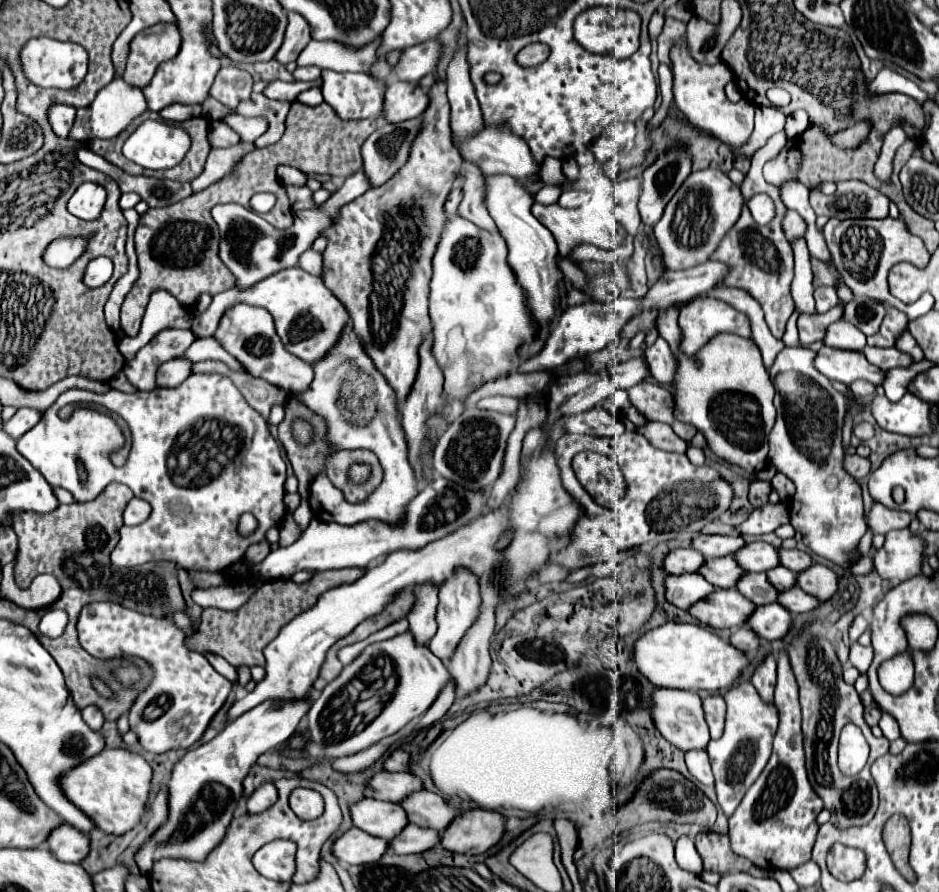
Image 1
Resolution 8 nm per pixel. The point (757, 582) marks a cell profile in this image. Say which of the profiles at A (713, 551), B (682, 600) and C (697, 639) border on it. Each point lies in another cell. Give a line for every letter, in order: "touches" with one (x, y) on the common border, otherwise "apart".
A: apart
B: apart
C: apart

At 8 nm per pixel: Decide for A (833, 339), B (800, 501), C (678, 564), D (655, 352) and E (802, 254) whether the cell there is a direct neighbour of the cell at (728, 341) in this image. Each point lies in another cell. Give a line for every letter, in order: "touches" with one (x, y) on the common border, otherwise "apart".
A: apart
B: touches (775, 417)
C: apart
D: touches (674, 356)
E: apart

